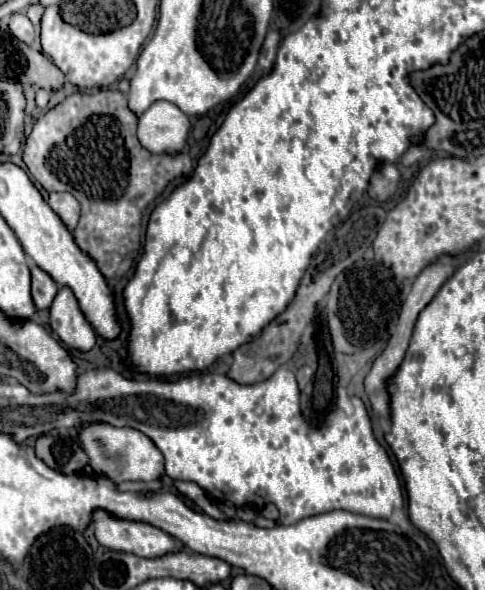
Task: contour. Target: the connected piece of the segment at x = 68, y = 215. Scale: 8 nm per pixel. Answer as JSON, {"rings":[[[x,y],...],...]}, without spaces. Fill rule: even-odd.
{"rings":[[[50,192],[48,204],[70,230],[76,228],[80,218],[80,202],[70,192]]]}

